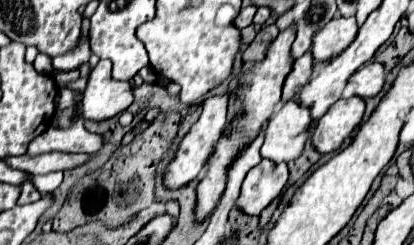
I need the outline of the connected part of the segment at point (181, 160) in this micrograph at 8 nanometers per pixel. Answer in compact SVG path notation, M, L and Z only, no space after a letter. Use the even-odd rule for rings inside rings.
M223 94L223 96L211 96L205 102L191 105L188 108L188 112L193 112L202 106L201 116L189 128L189 132L183 136L173 160L163 170L163 184L167 190L179 190L179 188L191 184L193 180L197 180L197 176L201 174L201 164L205 164L205 156L209 156L209 152L213 152L213 144L217 142L217 136L221 136L221 132L227 124L227 102L229 102L227 94Z

